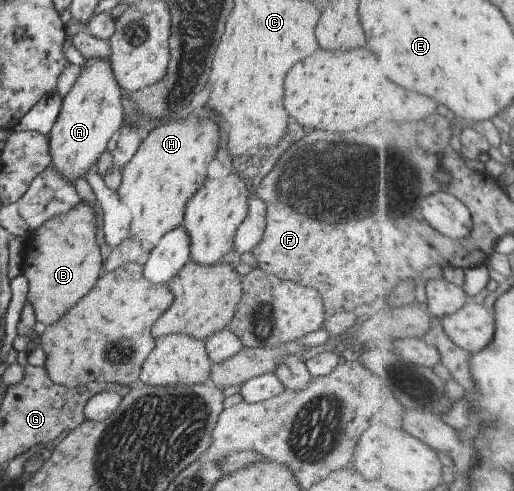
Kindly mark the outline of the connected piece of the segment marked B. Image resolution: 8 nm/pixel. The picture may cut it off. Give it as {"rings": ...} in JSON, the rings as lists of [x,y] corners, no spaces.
{"rings":[[[84,200],[65,213],[46,219],[25,235],[21,274],[27,280],[26,300],[31,305],[35,321],[50,326],[69,305],[73,305],[99,277],[99,247],[95,242],[95,212]]]}

